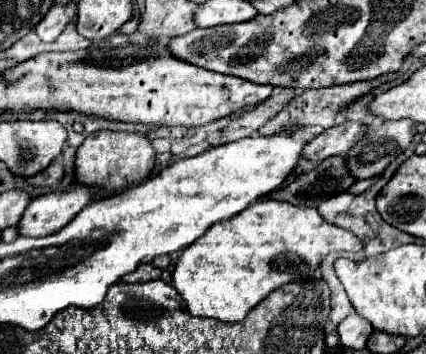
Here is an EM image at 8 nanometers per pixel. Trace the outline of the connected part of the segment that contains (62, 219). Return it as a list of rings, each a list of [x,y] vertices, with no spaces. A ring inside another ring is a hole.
[[[74,186],[70,192],[52,192],[32,198],[18,222],[18,236],[42,238],[66,226],[90,202],[90,188]]]

